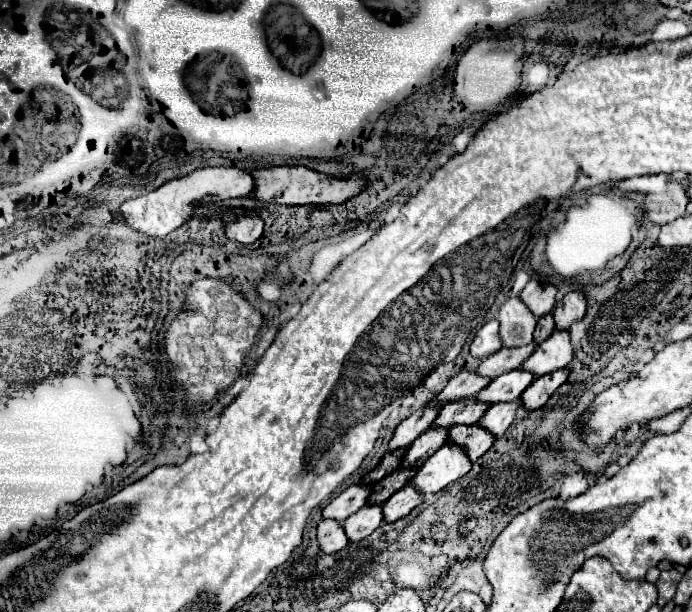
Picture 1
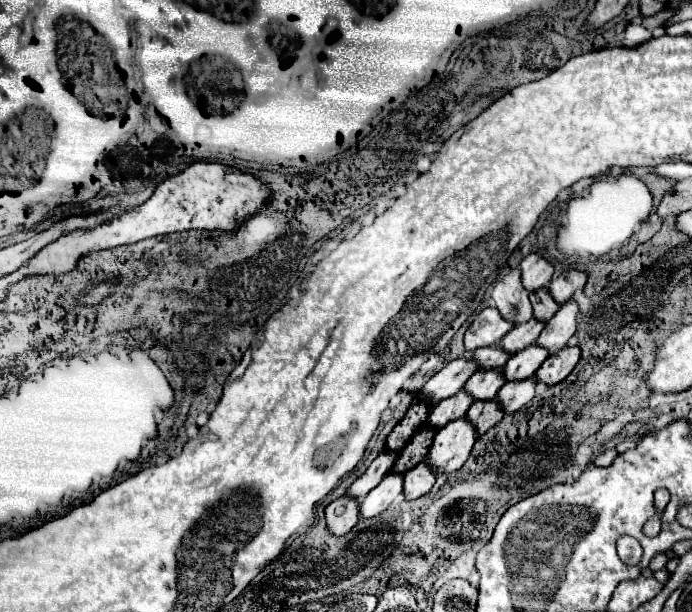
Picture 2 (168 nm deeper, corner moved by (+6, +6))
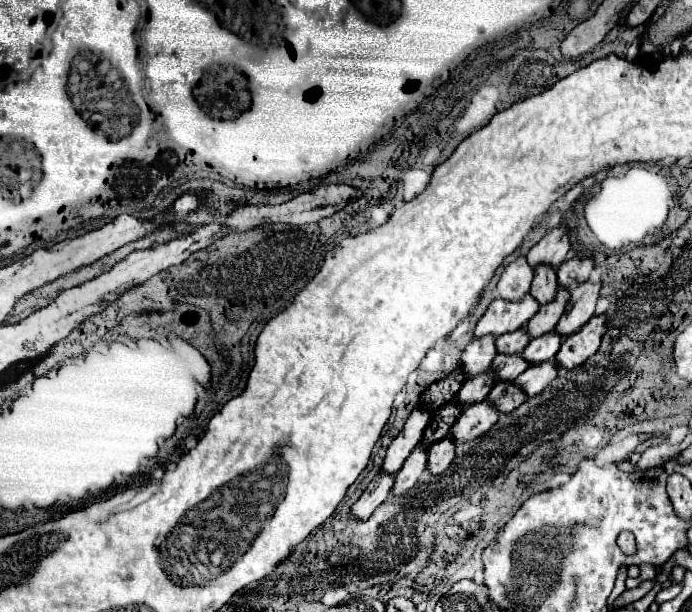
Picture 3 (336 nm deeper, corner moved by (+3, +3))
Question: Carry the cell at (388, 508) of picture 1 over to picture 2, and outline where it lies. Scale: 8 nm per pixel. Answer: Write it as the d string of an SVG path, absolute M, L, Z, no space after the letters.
M422 461L422 465L416 465L414 469L404 473L404 495L406 499L418 499L426 495L436 481L436 471Z

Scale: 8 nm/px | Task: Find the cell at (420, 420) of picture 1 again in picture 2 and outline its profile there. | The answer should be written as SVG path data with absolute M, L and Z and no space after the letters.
M466 353L450 361L422 389L426 389L426 393L434 393L434 405L436 405L446 397L456 395L464 387L464 383L476 373L476 369L478 369L478 363L474 361L472 353Z

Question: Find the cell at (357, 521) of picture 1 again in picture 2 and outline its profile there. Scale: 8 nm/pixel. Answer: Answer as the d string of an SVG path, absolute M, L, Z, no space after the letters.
M388 473L382 479L382 483L364 497L364 501L360 505L360 515L366 519L380 515L403 494L403 483L404 475L402 473Z

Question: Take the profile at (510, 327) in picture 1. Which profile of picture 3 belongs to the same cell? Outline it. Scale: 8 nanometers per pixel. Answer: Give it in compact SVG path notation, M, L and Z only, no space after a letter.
M519 256L515 262L511 262L503 270L503 274L497 282L495 294L497 294L497 298L509 300L509 302L523 300L531 288L531 280L533 280L533 268L529 268L525 256Z

